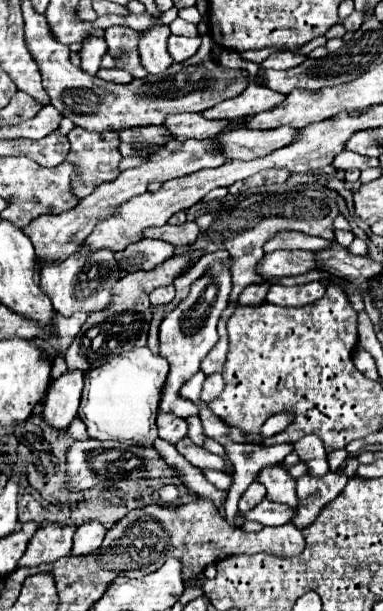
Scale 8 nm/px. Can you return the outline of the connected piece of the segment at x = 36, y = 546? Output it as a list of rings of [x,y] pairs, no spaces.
[[[48,523],[40,527],[28,543],[26,553],[18,561],[18,567],[36,567],[40,563],[52,563],[72,551],[72,535],[76,525]]]

